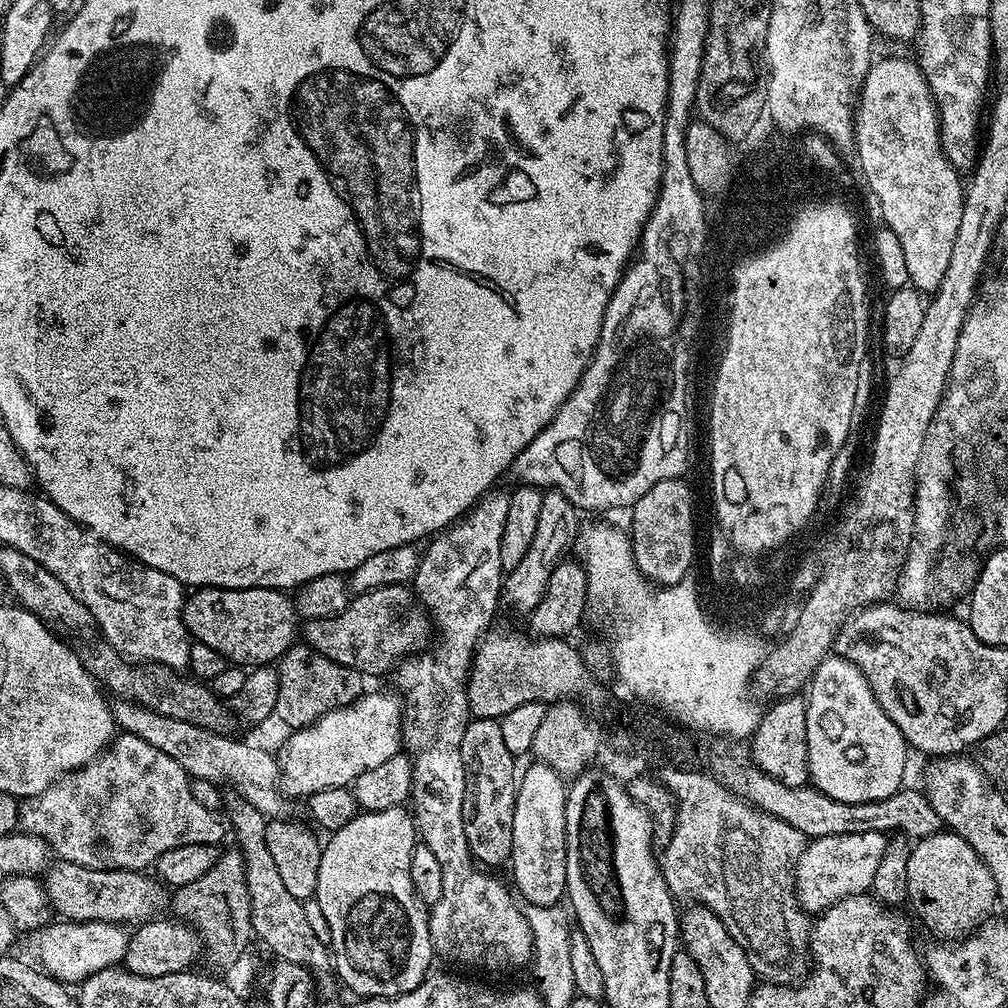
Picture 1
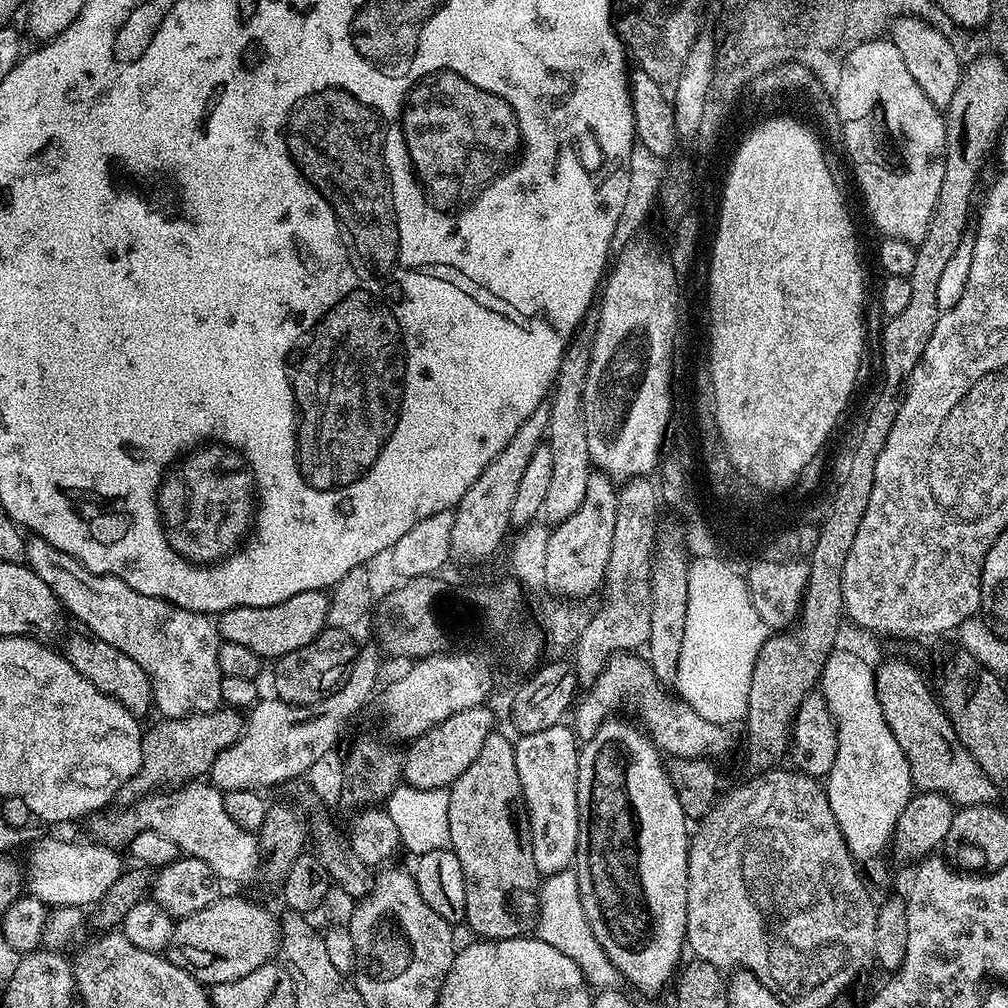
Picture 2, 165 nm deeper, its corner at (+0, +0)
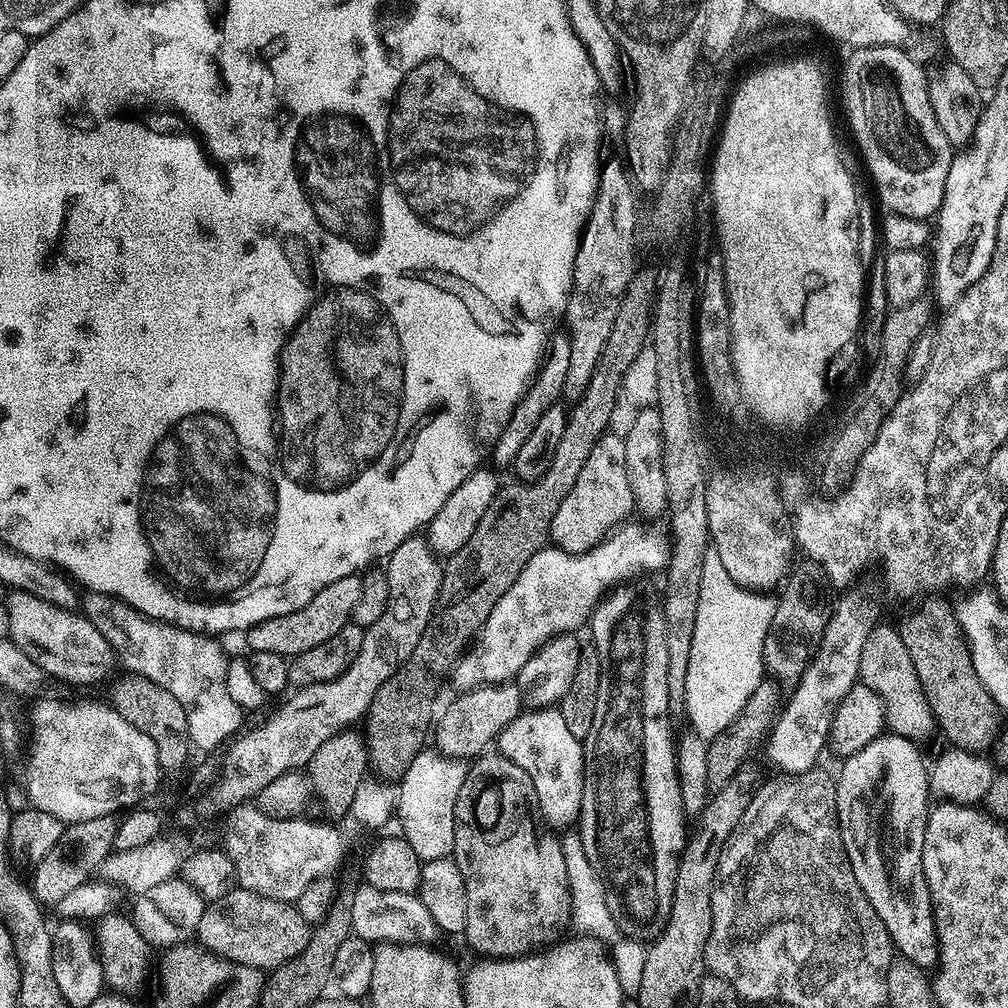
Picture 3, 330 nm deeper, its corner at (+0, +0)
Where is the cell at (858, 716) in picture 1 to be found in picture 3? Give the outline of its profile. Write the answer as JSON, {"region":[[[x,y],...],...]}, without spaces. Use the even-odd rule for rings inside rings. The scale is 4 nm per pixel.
{"region":[[[881,734],[862,750],[847,757],[836,781],[836,817],[840,823],[842,842],[858,878],[858,886],[870,898],[870,906],[882,918],[895,951],[901,957],[921,966],[935,965],[938,960],[936,947],[936,923],[932,913],[930,890],[926,886],[926,874],[922,870],[922,842],[926,838],[926,822],[930,811],[928,791],[929,765],[924,764],[915,743],[893,734]]]}

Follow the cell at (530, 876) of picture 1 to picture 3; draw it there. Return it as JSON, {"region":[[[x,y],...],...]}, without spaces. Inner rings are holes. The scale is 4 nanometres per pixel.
{"region":[[[559,707],[521,711],[518,718],[500,731],[498,751],[530,774],[536,791],[536,807],[545,825],[553,829],[568,828],[579,821],[584,789],[584,746],[570,734]]]}

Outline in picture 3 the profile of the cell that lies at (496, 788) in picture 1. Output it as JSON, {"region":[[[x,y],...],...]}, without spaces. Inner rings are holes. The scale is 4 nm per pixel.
{"region":[[[496,750],[485,751],[468,764],[468,773],[462,782],[462,790],[458,790],[458,802],[454,806],[454,846],[452,847],[451,859],[456,861],[458,870],[462,870],[462,878],[466,882],[466,926],[462,936],[463,939],[468,939],[468,944],[474,951],[480,952],[476,954],[481,957],[507,958],[509,956],[523,956],[533,950],[551,946],[565,935],[564,927],[566,929],[569,927],[572,918],[570,888],[566,882],[564,845],[559,839],[556,841],[551,834],[553,835],[547,827],[542,826],[542,820],[536,807],[534,782],[530,778],[530,774],[526,770],[522,770],[522,766],[518,766],[510,758],[501,756],[499,751]]]}

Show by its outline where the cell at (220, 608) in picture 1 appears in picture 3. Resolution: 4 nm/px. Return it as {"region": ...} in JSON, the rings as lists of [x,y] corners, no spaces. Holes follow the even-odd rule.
{"region":[[[360,576],[338,578],[338,582],[330,582],[330,586],[322,586],[302,610],[294,610],[278,618],[266,618],[266,622],[258,622],[253,628],[247,629],[249,649],[252,652],[263,650],[269,654],[282,654],[286,657],[297,656],[322,642],[327,642],[333,634],[338,634],[342,626],[346,626],[352,619],[352,611],[359,595],[362,594]]]}

